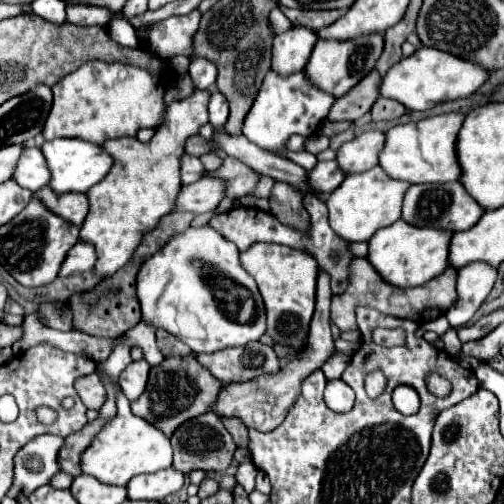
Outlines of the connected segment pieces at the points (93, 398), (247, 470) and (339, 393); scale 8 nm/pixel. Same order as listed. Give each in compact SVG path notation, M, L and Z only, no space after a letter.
M95 373L87 375L87 377L81 377L75 383L75 389L81 395L81 401L87 405L87 409L97 409L99 411L101 405L105 403L105 399L107 399L105 387L103 387L101 379Z
M247 461L247 463L241 463L239 465L239 471L237 471L237 483L247 491L247 493L251 493L251 491L255 491L255 475L257 475L257 471L255 471L255 467L253 467L253 463L251 461Z
M341 379L335 381L327 381L327 389L325 389L325 403L331 411L337 413L347 413L349 409L353 409L355 403L355 393L353 389L343 383Z

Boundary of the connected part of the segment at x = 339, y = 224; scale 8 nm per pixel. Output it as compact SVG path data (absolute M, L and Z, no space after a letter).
M381 167L347 175L335 193L327 197L329 223L333 231L345 241L369 241L377 229L387 227L401 217L405 189L409 189L407 181L393 181Z

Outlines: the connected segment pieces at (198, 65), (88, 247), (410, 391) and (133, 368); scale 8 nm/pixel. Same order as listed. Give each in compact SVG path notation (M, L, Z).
M195 57L195 59L191 59L189 75L191 75L193 85L197 89L211 89L215 85L215 79L217 79L217 67L209 59Z
M79 241L77 245L73 245L73 249L67 253L67 259L61 267L59 277L67 277L67 275L75 275L75 273L83 273L83 271L91 271L95 267L97 255L95 255L95 247L87 241Z
M401 385L393 391L393 405L403 415L413 415L419 409L419 395L413 387Z
M141 359L141 361L131 361L125 367L125 371L119 375L119 385L129 401L135 401L143 393L145 385L147 385L149 369L151 369L151 365L145 359Z

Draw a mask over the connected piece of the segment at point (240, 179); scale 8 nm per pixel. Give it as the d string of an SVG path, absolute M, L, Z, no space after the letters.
M227 157L225 163L221 165L221 169L217 169L215 173L209 173L209 175L221 177L227 183L227 197L235 197L235 199L249 195L261 177L259 173L253 173L253 169L245 167L241 161L233 159L233 157Z

